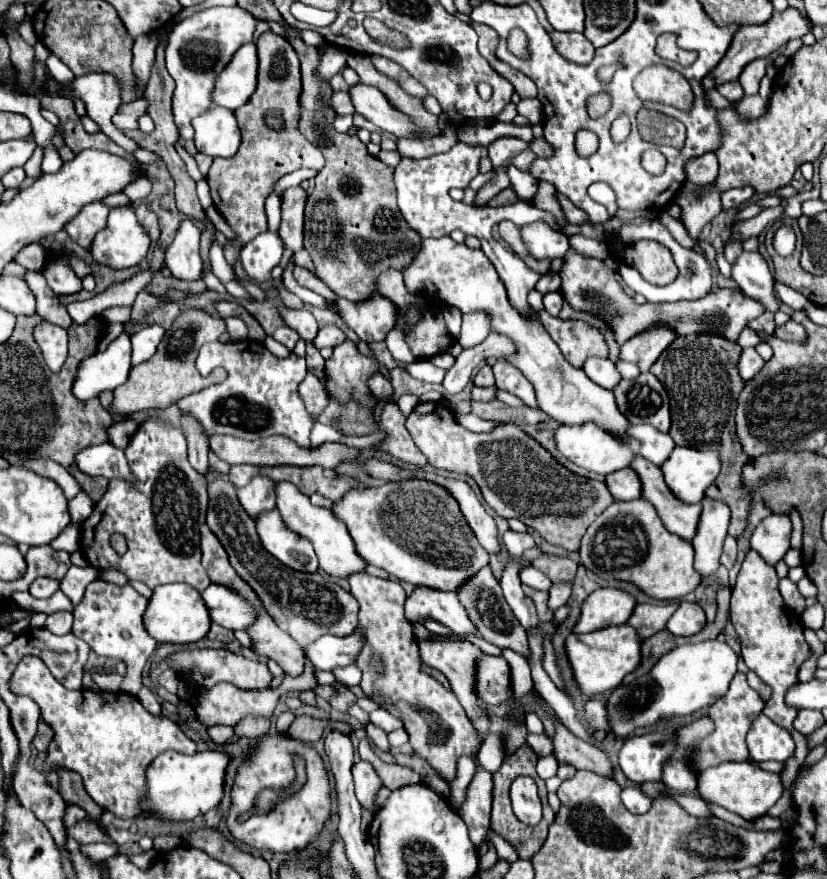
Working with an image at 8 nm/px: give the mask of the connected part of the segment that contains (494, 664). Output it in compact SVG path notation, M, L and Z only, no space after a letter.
M502 655L478 657L474 691L480 701L490 705L502 705L510 699L510 667Z

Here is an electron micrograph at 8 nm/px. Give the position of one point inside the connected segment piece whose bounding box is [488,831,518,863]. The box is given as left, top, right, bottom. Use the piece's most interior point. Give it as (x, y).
(506, 851)

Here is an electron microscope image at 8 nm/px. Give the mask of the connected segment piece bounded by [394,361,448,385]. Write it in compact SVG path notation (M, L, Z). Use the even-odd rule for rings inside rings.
M394 361L394 363L396 363L398 369L406 371L408 375L412 375L412 377L416 377L416 379L422 379L422 381L428 381L428 383L436 383L436 385L440 385L440 383L444 381L446 373L448 373L448 371L444 371L444 369L434 367L430 361L414 361L414 363L410 363L410 365L404 365L404 363L400 363L400 361Z

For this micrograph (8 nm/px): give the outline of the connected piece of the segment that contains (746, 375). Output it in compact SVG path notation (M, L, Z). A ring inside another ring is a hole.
M748 347L742 351L742 355L738 359L738 373L744 381L748 381L762 369L762 365L764 365L764 359L752 347Z

